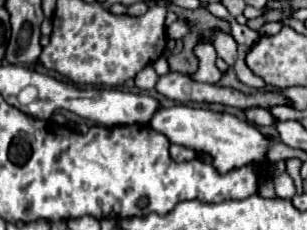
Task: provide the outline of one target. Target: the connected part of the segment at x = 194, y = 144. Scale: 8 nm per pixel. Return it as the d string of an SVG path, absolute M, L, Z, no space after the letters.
M175 105L171 109L157 109L155 115L147 123L153 131L163 133L169 143L177 143L183 147L191 147L195 151L205 151L213 157L213 167L219 173L225 173L235 167L243 167L247 163L267 163L265 153L271 141L261 135L251 123L237 119L229 113L215 113L209 109L195 109L185 105Z

